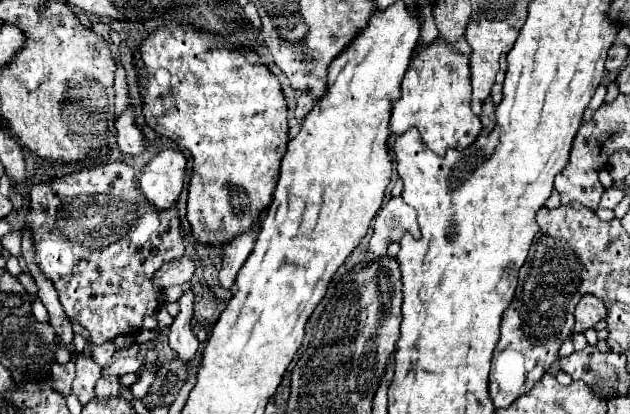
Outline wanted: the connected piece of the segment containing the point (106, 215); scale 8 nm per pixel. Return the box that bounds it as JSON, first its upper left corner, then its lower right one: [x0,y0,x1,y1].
[28,162,184,344]

